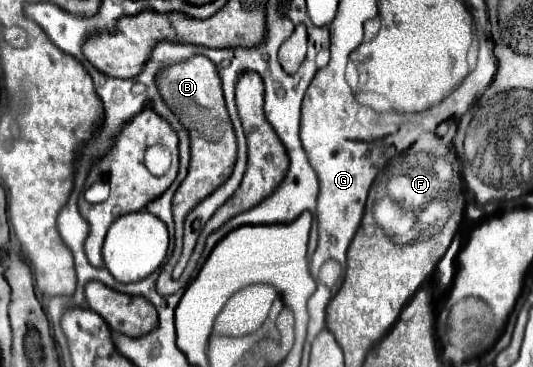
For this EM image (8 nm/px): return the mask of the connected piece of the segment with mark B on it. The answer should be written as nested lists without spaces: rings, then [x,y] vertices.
[[[193,55],[193,59],[185,61],[185,63],[175,63],[173,67],[165,67],[165,71],[161,71],[161,75],[157,75],[157,89],[161,91],[161,97],[165,99],[167,107],[181,119],[183,127],[189,131],[189,139],[191,139],[191,161],[189,161],[189,173],[185,177],[185,181],[179,185],[179,189],[175,191],[173,197],[173,217],[175,217],[175,239],[179,243],[179,239],[183,237],[183,221],[187,217],[187,213],[201,201],[205,199],[209,193],[213,193],[219,185],[225,183],[225,179],[231,175],[235,159],[237,159],[237,141],[235,141],[235,133],[231,127],[231,121],[225,113],[225,101],[223,101],[223,91],[221,91],[221,81],[217,75],[215,65],[203,57],[203,55]]]

